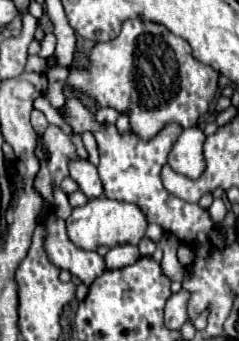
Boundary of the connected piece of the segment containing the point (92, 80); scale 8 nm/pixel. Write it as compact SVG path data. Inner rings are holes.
M134 18L124 22L118 38L96 44L88 54L88 68L70 70L68 84L76 92L92 96L100 106L128 112L130 128L148 140L168 122L194 126L218 92L218 72L194 60L190 44L162 24Z

